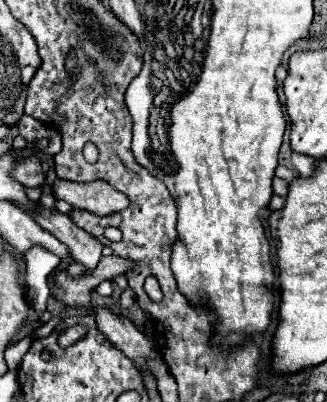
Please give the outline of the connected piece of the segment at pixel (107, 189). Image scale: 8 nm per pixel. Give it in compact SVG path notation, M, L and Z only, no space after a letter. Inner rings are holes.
M57 179L53 183L53 195L67 201L71 207L93 213L97 217L107 217L111 213L123 211L129 205L129 197L125 193L113 189L107 181L101 179L93 183L73 183Z

